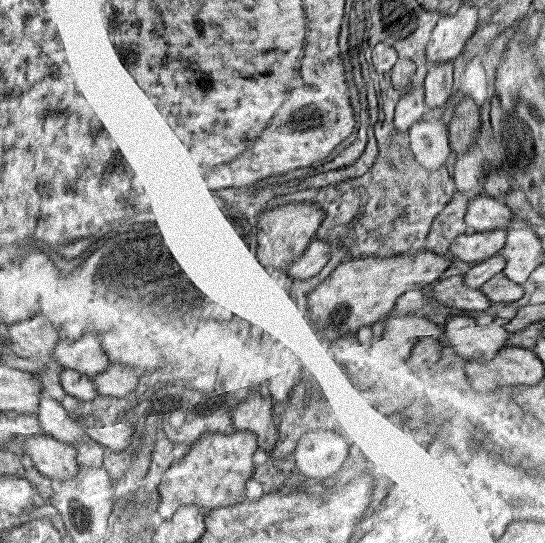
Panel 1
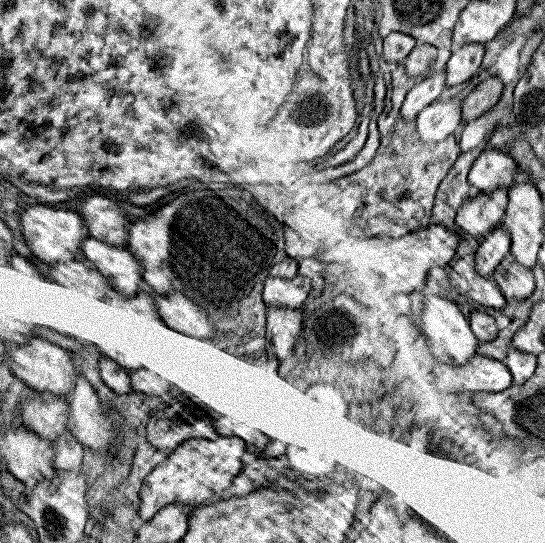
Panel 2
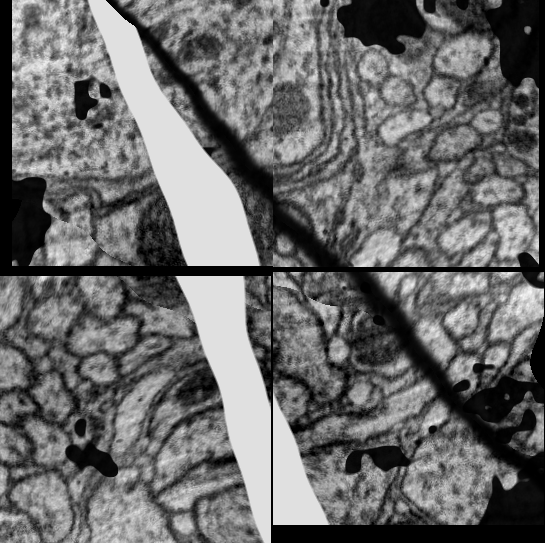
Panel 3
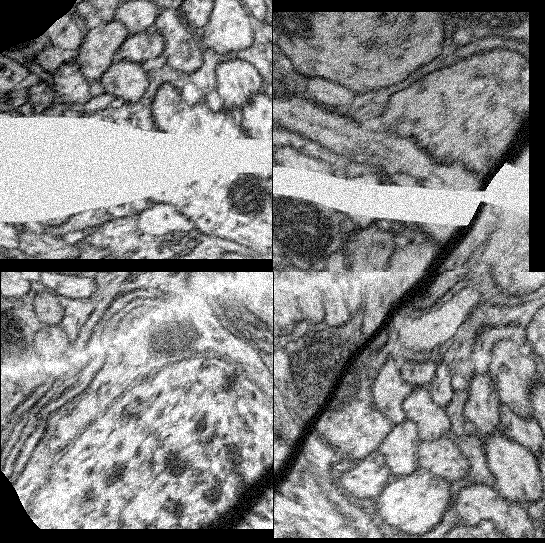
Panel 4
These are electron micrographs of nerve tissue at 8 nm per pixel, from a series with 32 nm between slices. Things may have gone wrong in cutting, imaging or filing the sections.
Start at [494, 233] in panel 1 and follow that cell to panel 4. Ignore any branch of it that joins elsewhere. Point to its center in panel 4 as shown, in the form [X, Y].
[128, 79]

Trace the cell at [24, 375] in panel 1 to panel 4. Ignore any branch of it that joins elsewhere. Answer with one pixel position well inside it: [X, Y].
[513, 464]

